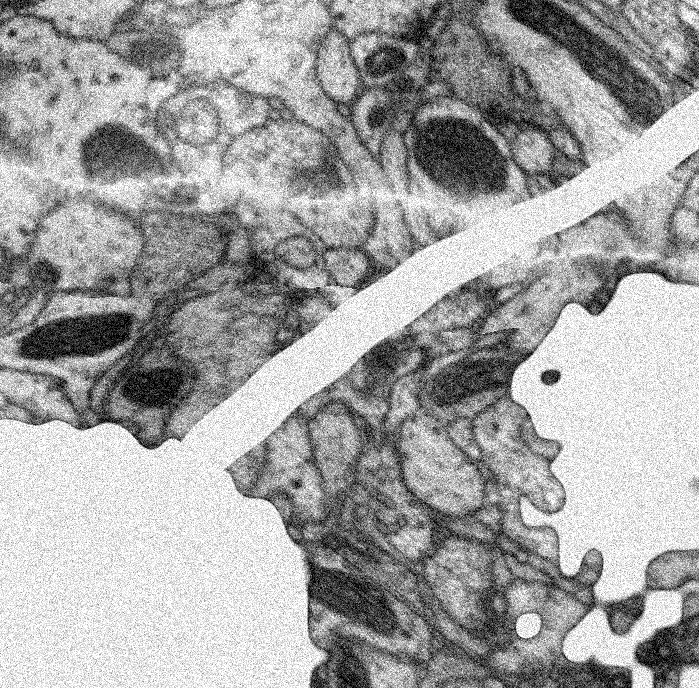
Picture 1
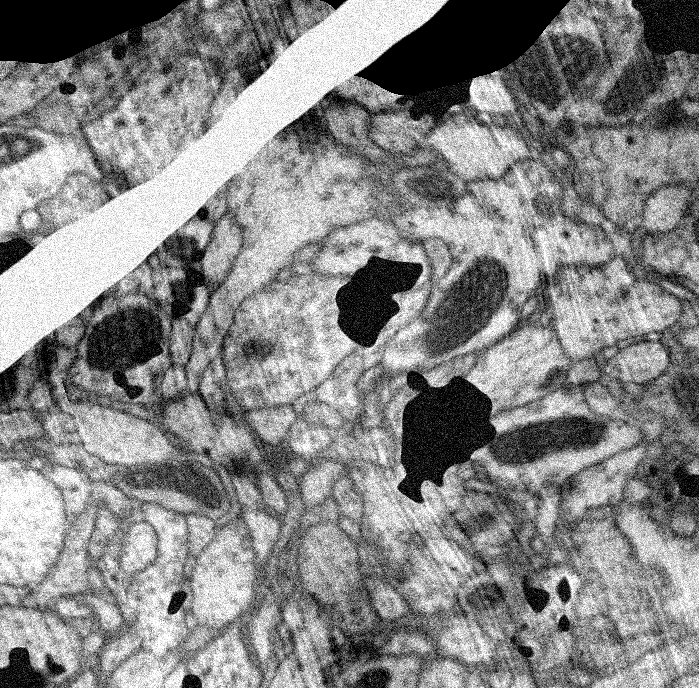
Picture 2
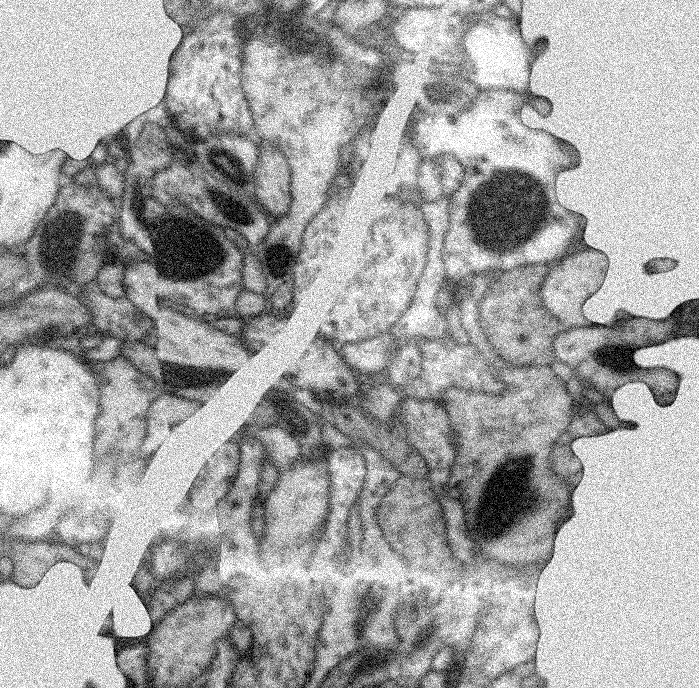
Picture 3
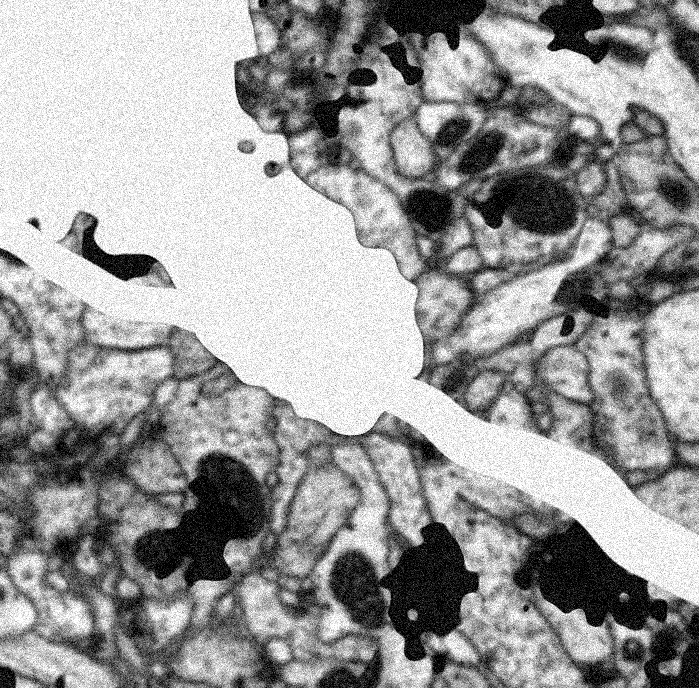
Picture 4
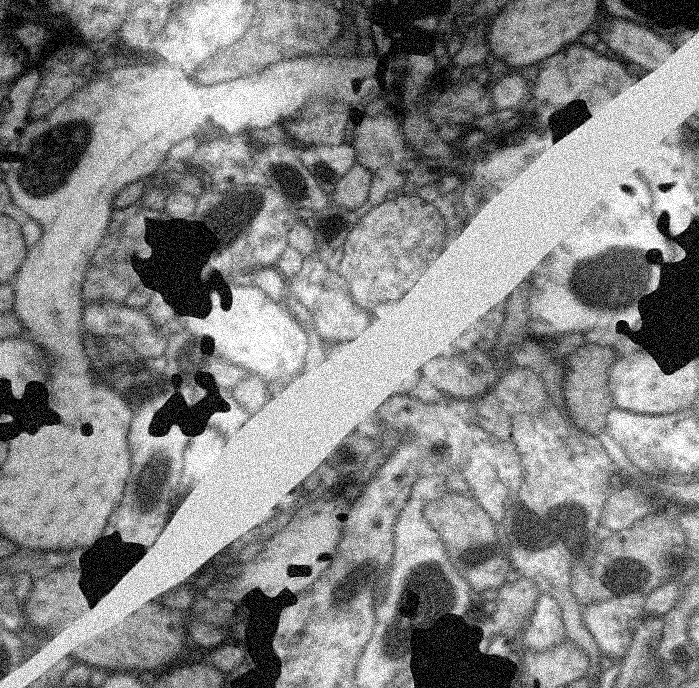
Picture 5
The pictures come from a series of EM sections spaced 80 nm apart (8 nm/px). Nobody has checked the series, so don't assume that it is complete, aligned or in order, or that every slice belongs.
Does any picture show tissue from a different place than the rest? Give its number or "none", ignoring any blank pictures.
none

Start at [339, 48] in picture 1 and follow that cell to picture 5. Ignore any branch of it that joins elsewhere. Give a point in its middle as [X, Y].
[350, 192]

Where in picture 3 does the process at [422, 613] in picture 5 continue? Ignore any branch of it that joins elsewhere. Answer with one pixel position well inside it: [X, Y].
[364, 608]

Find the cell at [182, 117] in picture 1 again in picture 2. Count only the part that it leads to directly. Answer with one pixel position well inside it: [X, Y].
[501, 247]

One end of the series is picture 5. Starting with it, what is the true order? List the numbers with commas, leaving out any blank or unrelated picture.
5, 4, 3, 2, 1

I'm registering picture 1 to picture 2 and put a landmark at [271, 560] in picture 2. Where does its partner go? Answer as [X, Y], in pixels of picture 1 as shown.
[389, 455]

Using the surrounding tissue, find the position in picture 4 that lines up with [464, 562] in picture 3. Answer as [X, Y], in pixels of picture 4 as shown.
[275, 550]

